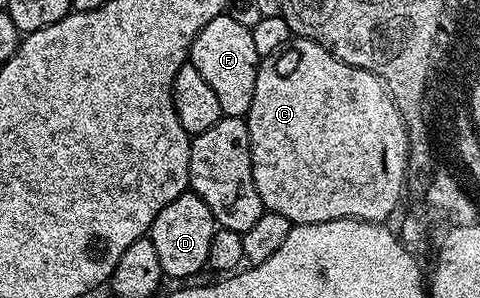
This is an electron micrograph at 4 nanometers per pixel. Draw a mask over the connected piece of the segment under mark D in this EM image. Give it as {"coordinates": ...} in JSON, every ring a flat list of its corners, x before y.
{"coordinates":[[193,192,182,193,180,197,173,199,173,203,161,207,157,219,153,219,149,236,153,247,157,250,157,259,161,259,164,278,191,277,194,273,201,272,202,269,206,270,208,268,209,243,213,243,216,228,213,211,209,211,209,207,205,207,203,200]]}

